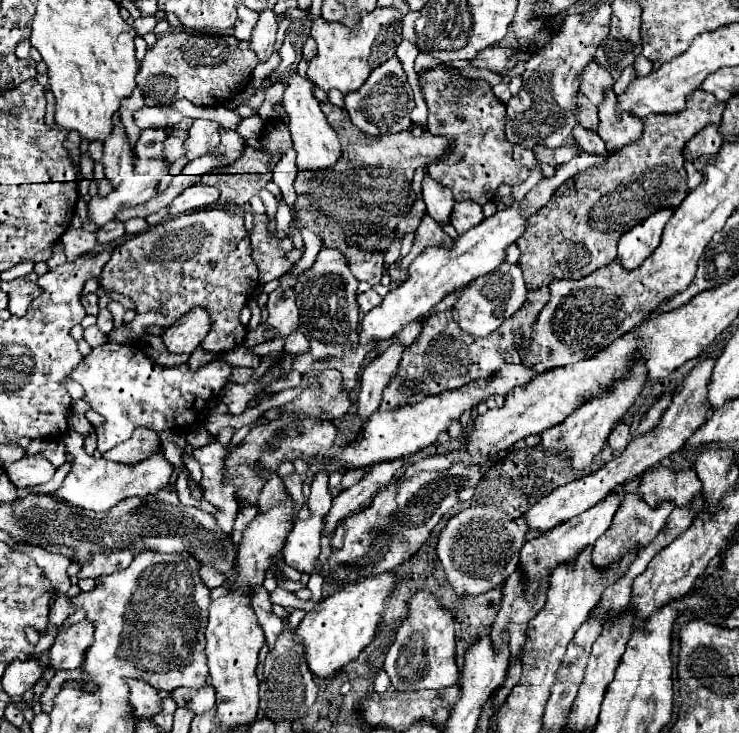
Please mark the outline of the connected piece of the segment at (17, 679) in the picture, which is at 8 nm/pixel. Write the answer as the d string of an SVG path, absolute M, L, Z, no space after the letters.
M43 654L43 664L41 660L25 660L25 662L13 662L7 666L5 676L2 677L1 683L5 692L9 692L11 696L15 694L25 694L27 688L35 686L35 682L39 682L43 678L43 672L49 668L47 664L47 654Z

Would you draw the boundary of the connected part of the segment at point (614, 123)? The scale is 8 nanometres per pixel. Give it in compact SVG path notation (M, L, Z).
M607 92L605 102L599 106L599 128L597 134L603 138L611 154L637 142L643 134L643 122L635 116L615 116L615 94Z

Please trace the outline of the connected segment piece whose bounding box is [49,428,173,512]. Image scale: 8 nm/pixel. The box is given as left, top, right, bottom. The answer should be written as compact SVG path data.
M71 428L64 435L63 441L67 452L71 452L75 462L73 462L71 472L65 476L61 488L55 492L49 492L49 496L57 498L69 506L75 506L75 508L103 512L103 510L113 508L123 498L129 498L129 496L145 498L145 496L157 494L161 488L165 488L171 482L173 466L165 460L165 456L159 450L155 452L155 456L151 456L151 460L145 460L143 464L135 464L135 468L127 468L127 464L111 464L105 458L97 460L97 458L89 456L83 448L83 439Z

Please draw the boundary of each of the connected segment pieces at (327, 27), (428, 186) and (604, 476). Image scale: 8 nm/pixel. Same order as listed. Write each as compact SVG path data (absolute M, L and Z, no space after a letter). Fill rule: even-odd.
M375 8L373 12L365 12L355 28L327 22L325 18L313 20L309 34L317 42L317 56L309 62L307 76L325 92L331 88L337 88L341 94L355 92L355 88L363 86L373 68L395 56L395 48L401 42L401 28L403 16L397 8Z
M425 176L423 178L421 194L423 194L423 202L427 206L427 214L435 222L447 224L449 222L449 214L451 214L451 208L455 204L455 200L451 196L451 190L445 188L445 186L441 186L439 182L435 182L431 176Z
M705 358L689 372L689 376L679 384L677 392L671 396L671 404L663 412L659 424L651 432L635 436L629 442L629 446L617 458L607 462L603 468L553 490L549 496L541 498L535 506L531 506L531 510L525 512L525 520L529 524L529 530L541 534L541 532L547 532L547 530L563 524L565 520L577 516L579 512L585 512L587 508L595 506L599 500L603 500L603 496L607 496L607 492L613 492L615 486L637 478L641 472L653 468L663 458L667 458L671 452L683 448L683 444L693 436L693 432L697 428L701 428L707 422L709 414L713 412L713 408L707 400L707 384L711 380L713 366L715 366L715 358Z

